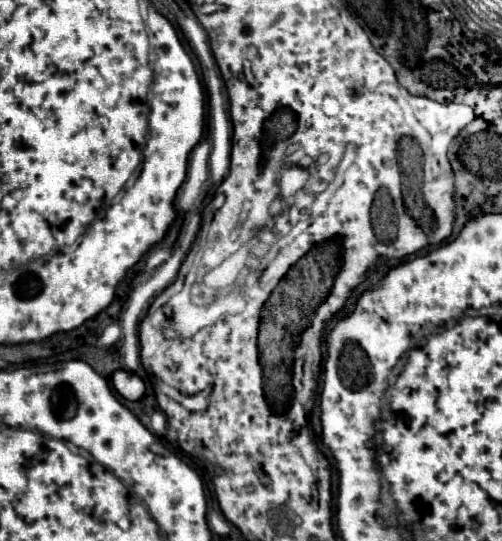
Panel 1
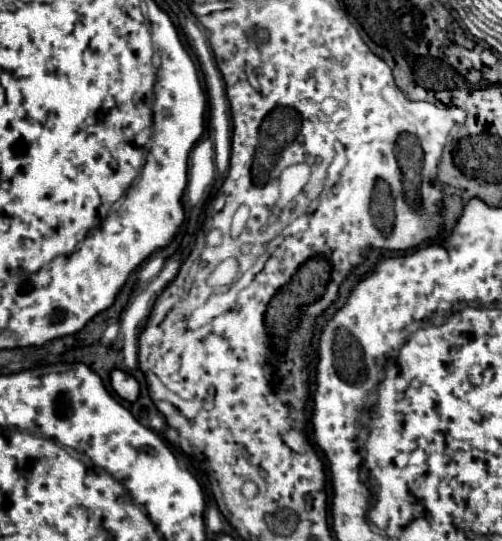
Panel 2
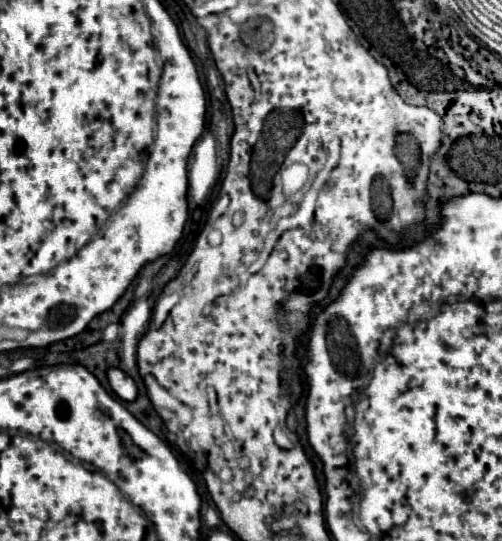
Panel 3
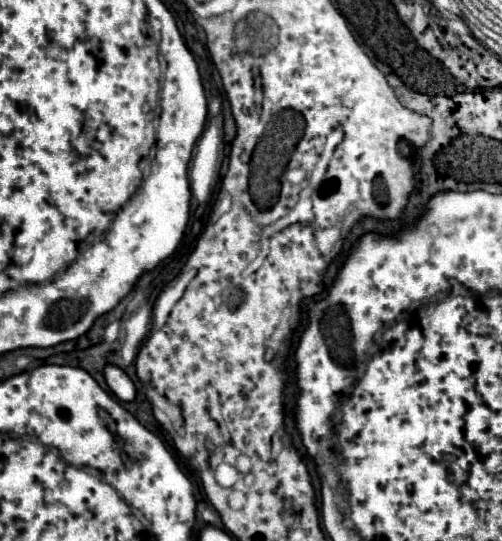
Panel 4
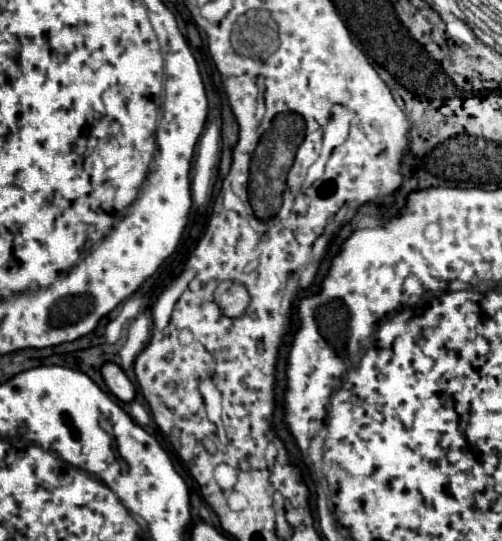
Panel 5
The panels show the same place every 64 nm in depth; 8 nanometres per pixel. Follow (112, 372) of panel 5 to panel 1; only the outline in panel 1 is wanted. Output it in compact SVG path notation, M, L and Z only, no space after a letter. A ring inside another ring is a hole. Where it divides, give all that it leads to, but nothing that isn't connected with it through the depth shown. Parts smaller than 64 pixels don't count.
M116 370L112 374L112 384L114 384L116 392L126 400L140 400L146 392L142 378L136 376L134 372L128 372L128 370Z

